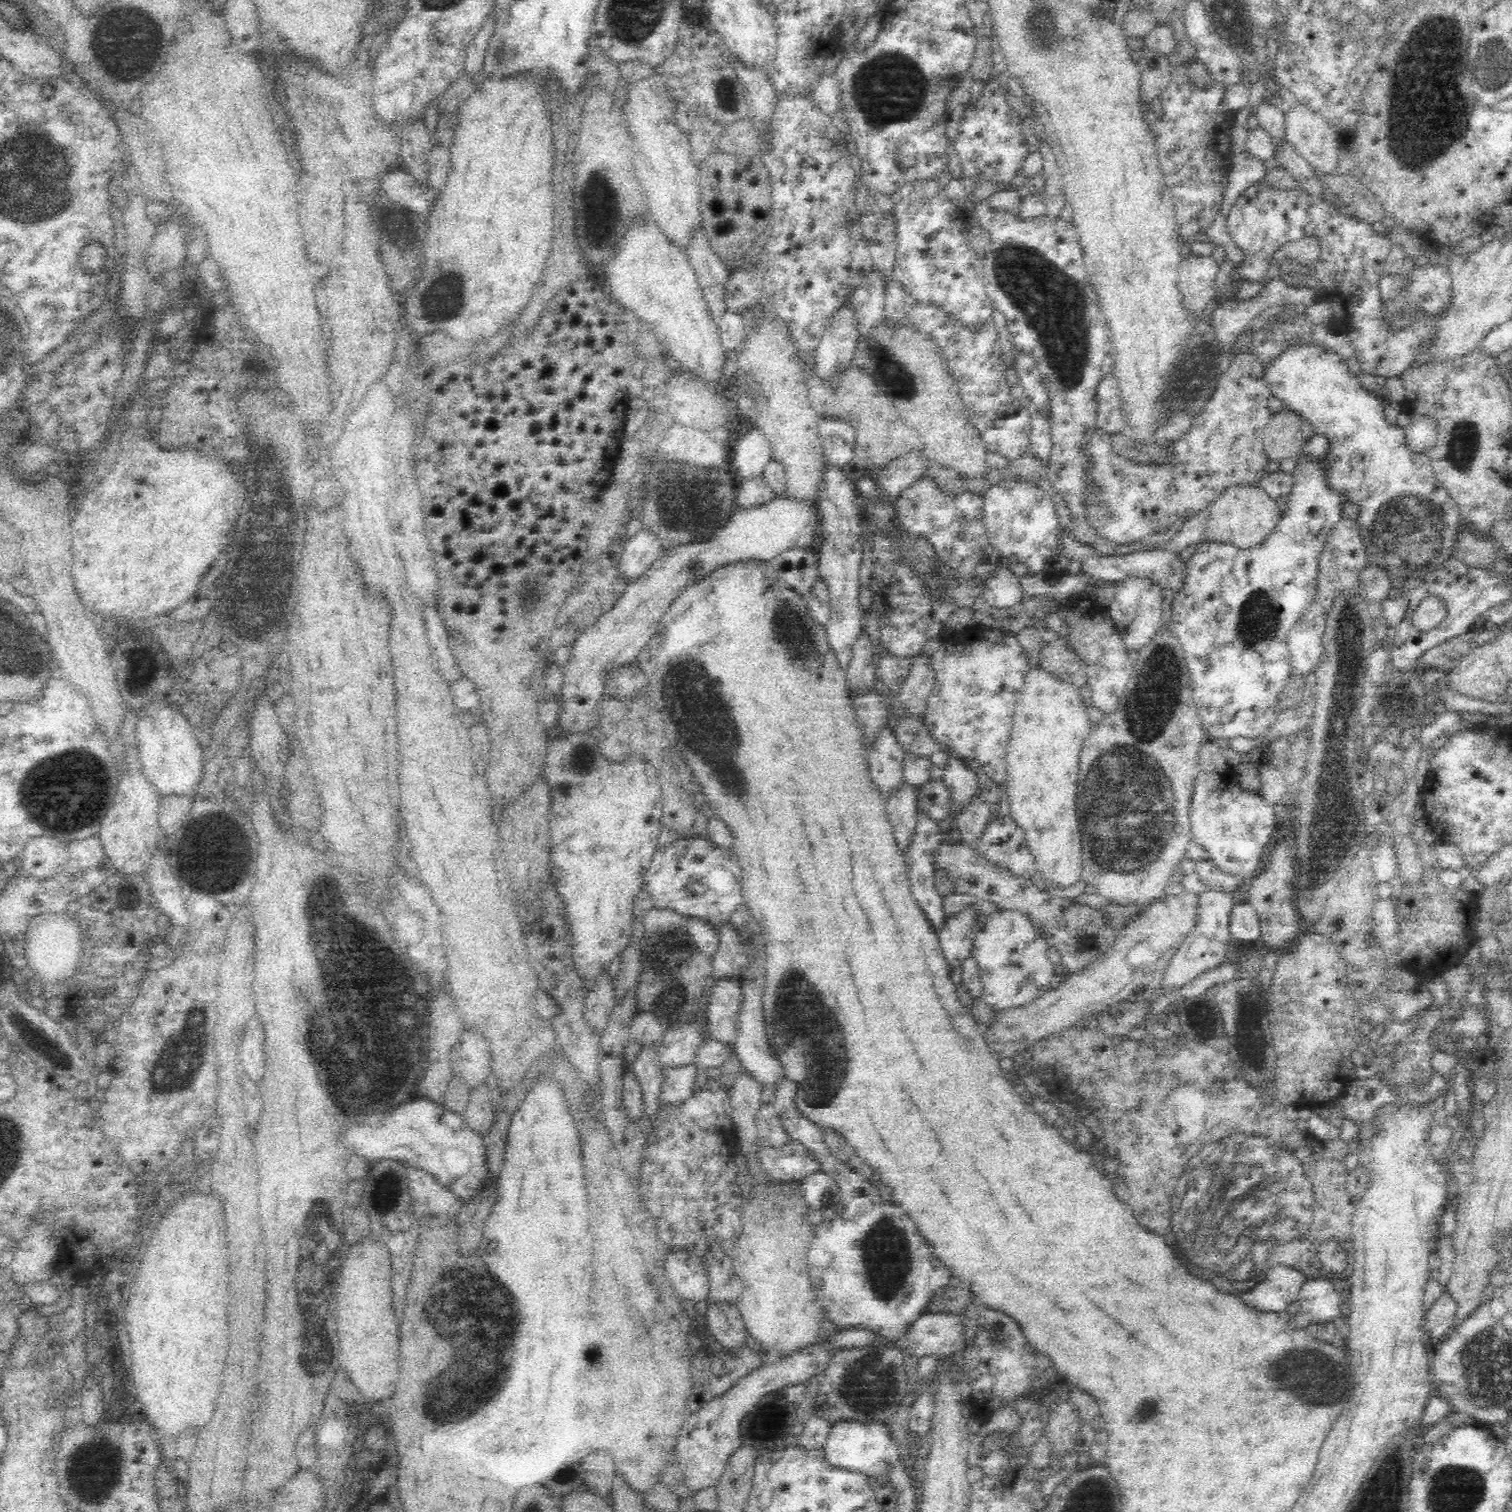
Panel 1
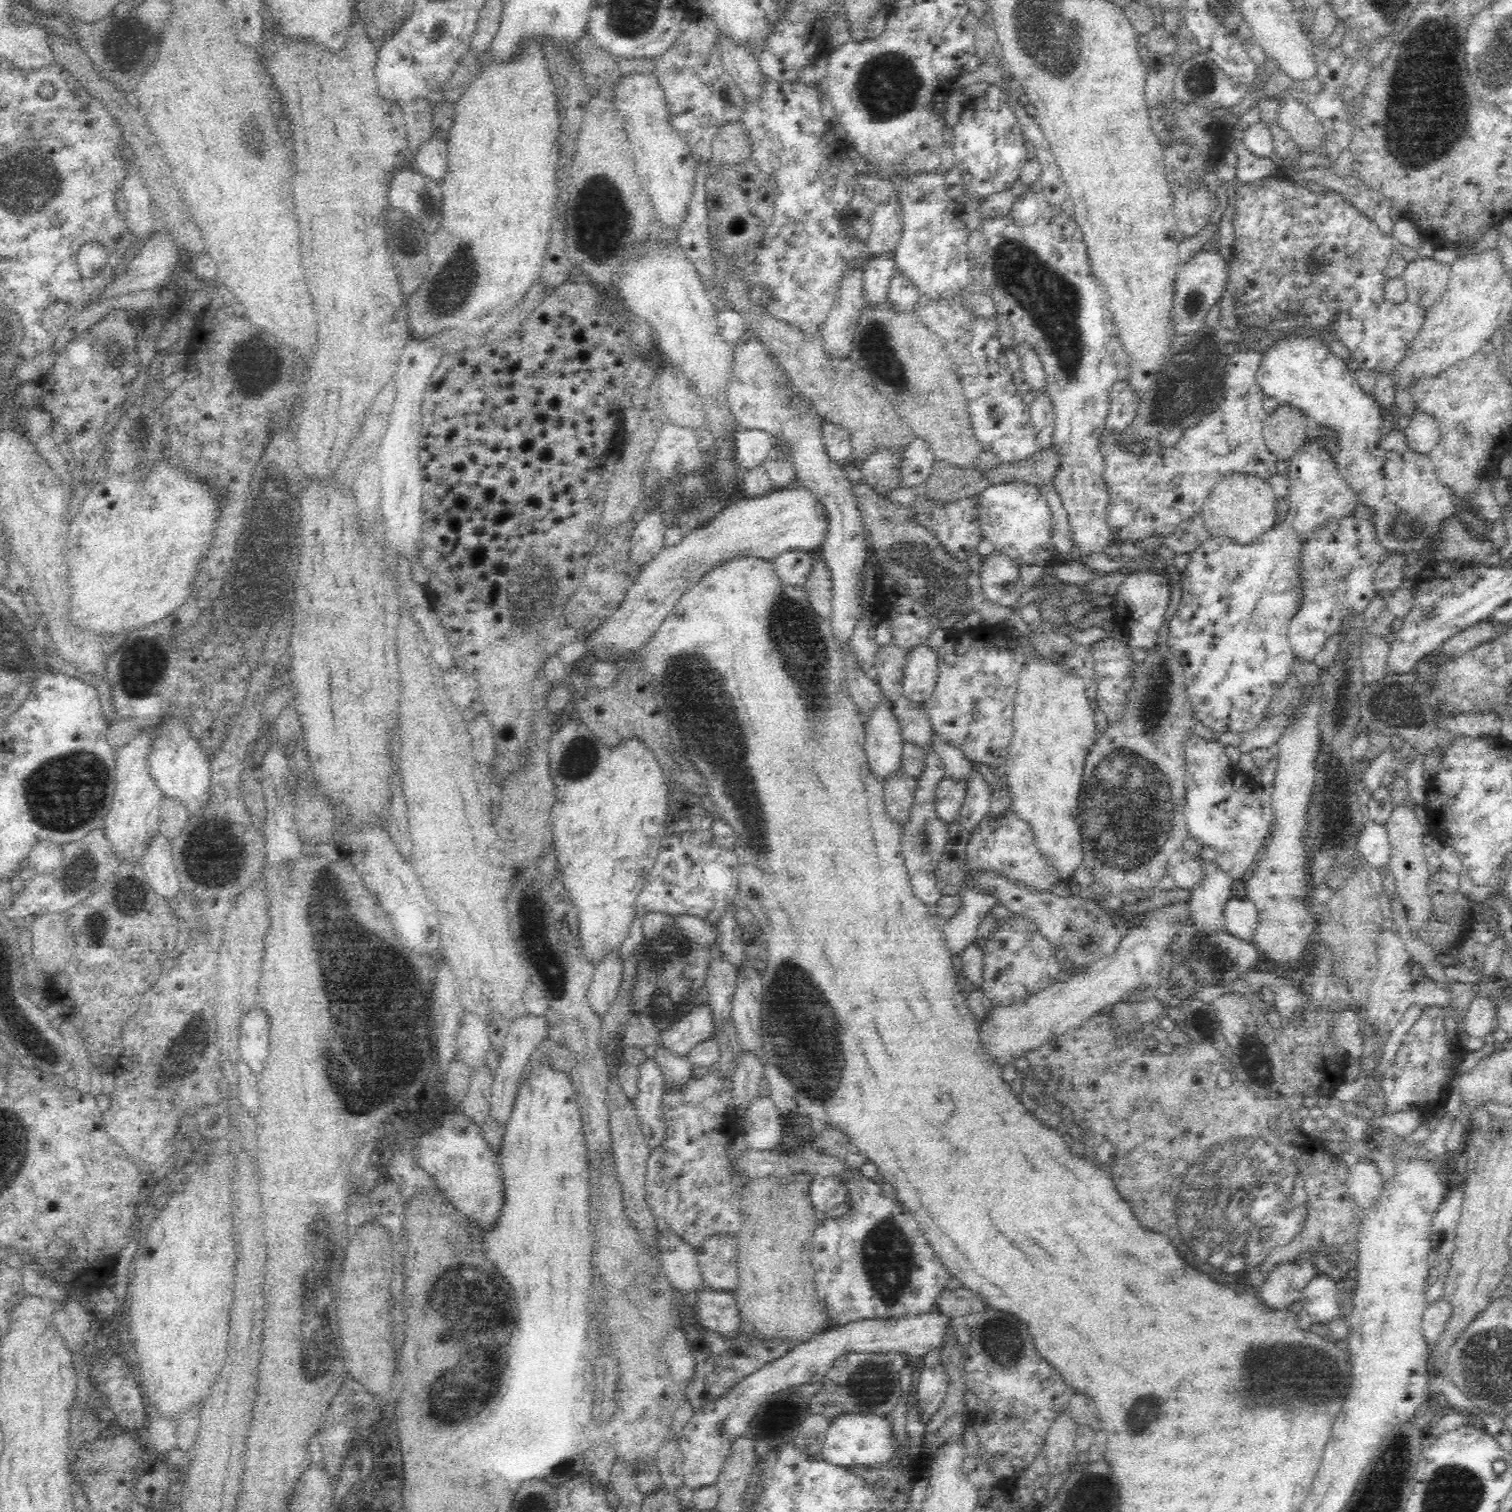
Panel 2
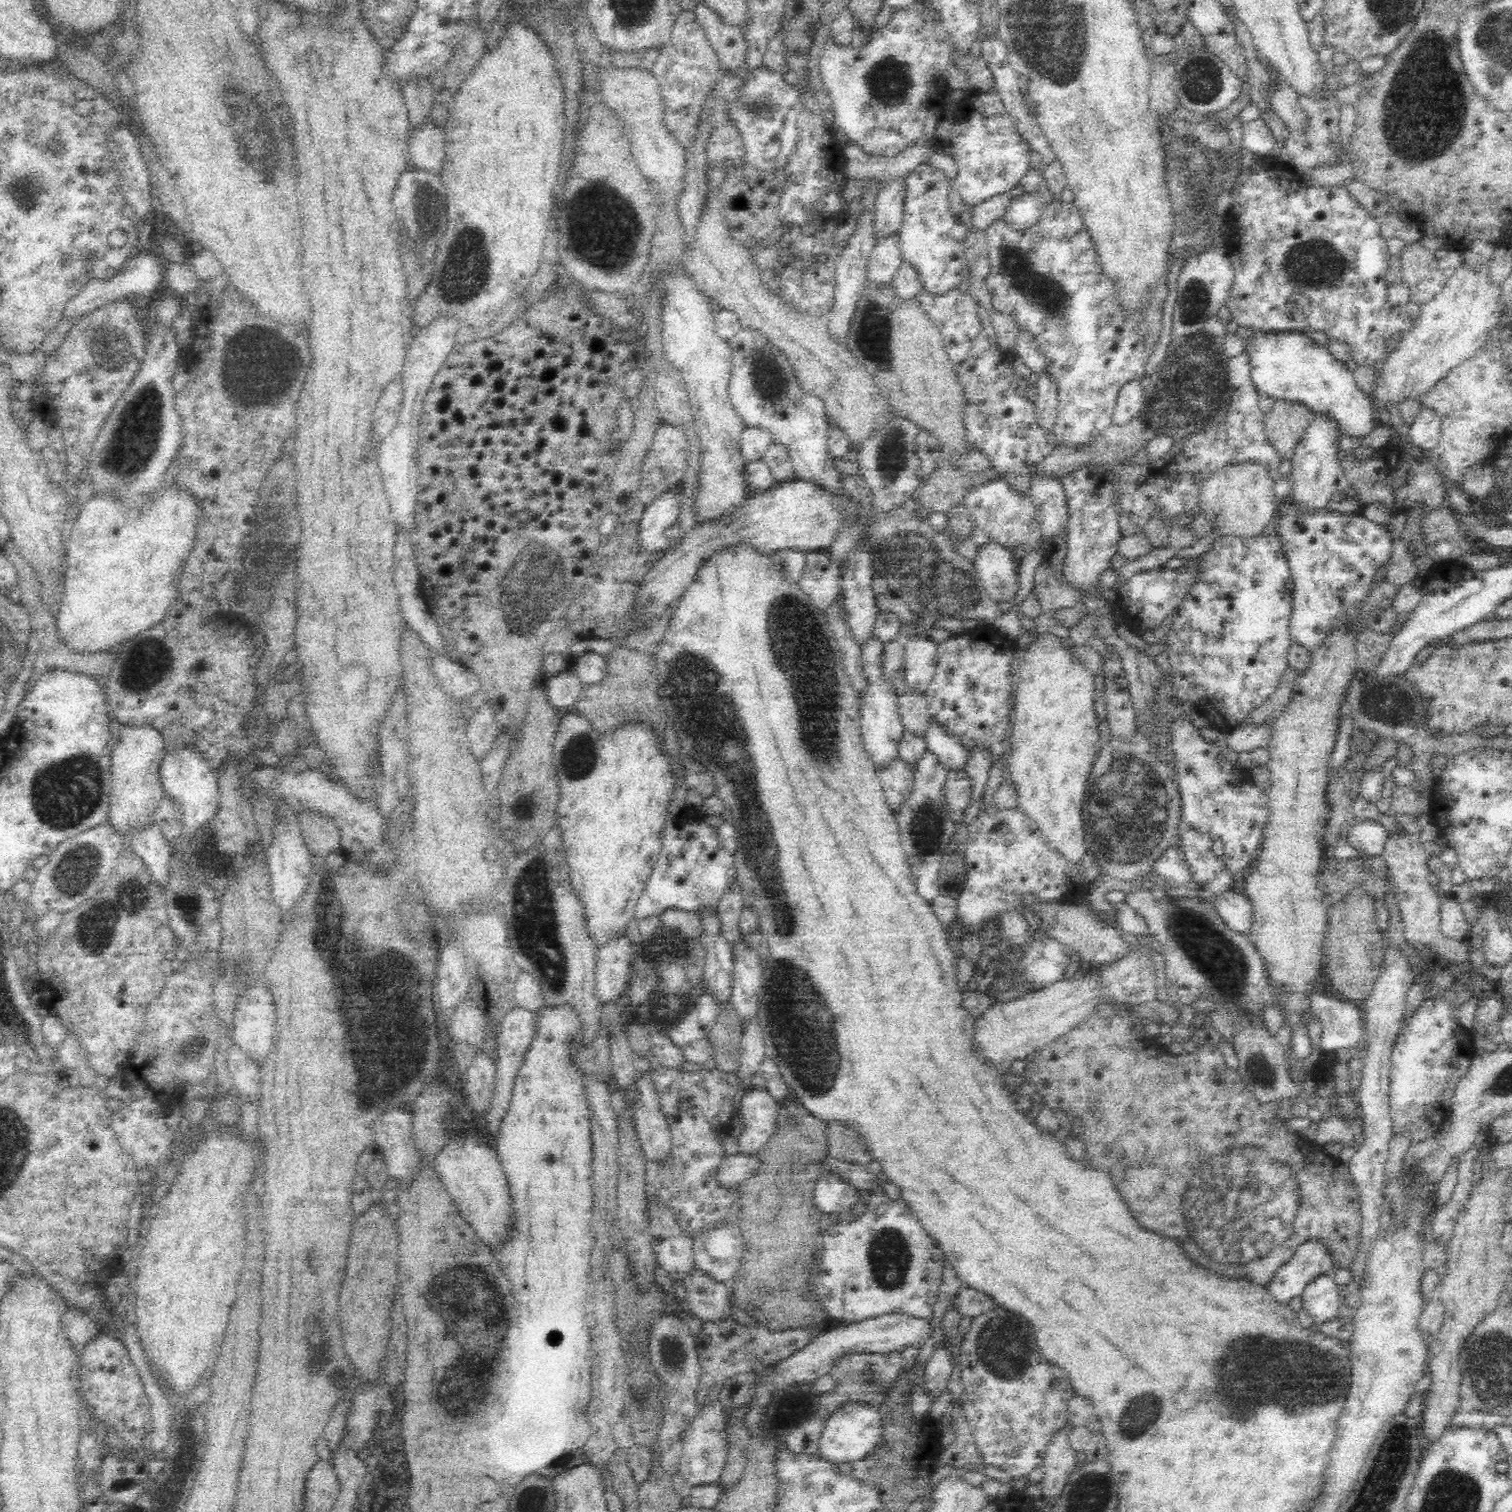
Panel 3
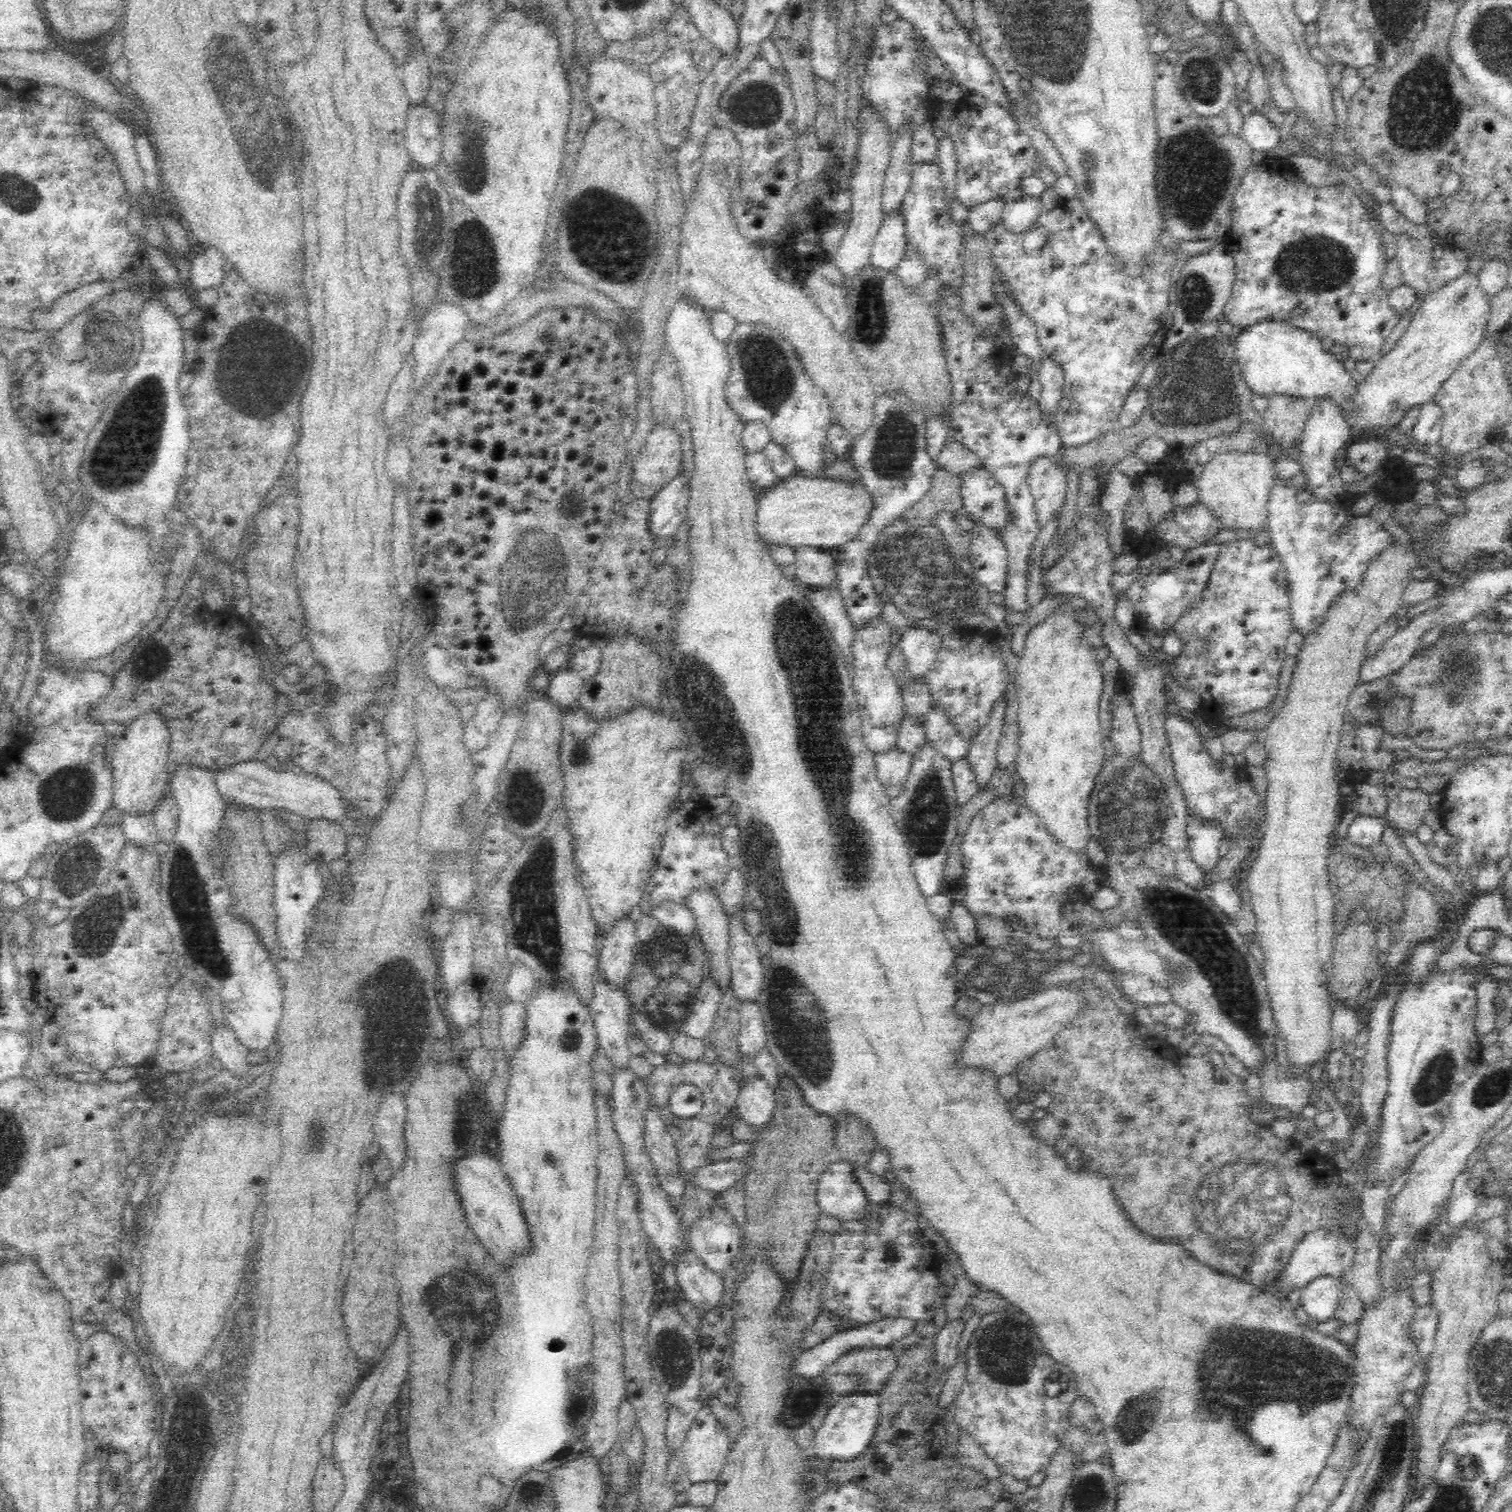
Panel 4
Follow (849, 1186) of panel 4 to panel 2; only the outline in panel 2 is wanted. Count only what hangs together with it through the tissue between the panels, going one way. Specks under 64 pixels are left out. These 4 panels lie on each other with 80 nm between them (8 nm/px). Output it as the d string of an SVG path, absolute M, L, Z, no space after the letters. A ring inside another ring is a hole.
M829 1172L812 1175L807 1189L806 1197L820 1216L831 1215L835 1206L846 1199L841 1179Z

